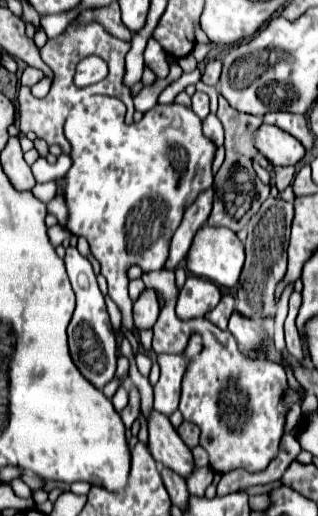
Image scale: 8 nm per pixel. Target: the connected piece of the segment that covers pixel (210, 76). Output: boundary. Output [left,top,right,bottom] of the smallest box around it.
[203,59,221,85]

